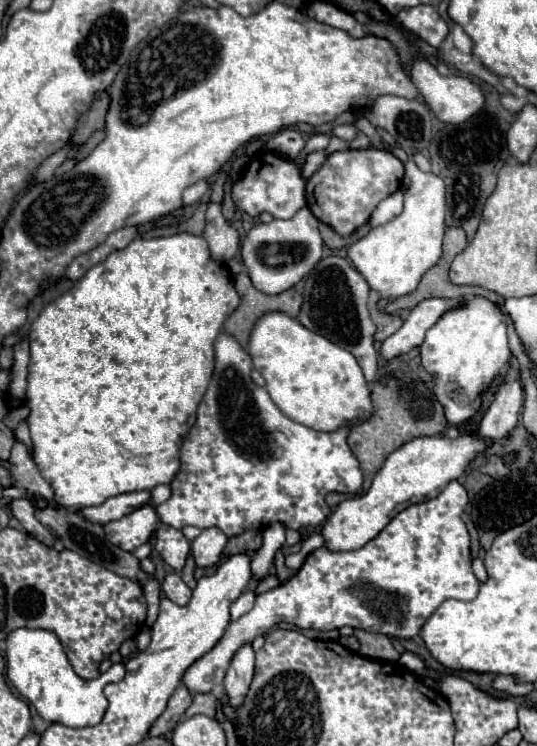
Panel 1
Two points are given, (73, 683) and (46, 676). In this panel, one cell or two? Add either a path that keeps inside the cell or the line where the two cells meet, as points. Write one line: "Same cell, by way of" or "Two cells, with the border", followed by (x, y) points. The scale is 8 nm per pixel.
Same cell, by way of (76, 693), (49, 687)

